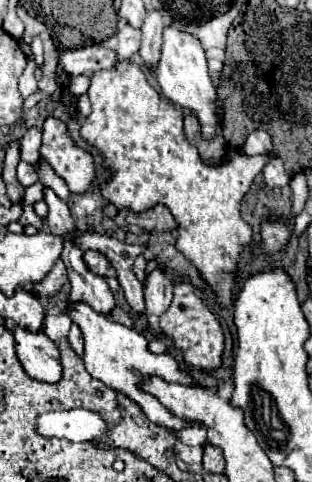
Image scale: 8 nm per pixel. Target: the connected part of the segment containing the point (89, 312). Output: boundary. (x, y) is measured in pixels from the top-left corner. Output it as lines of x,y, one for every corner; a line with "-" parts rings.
68,302
68,316
72,318
74,324
80,326
82,330
82,338
84,338
84,366
88,370
88,374
100,382
104,382
108,388
128,396
130,400
134,400
142,412
148,416
150,422
154,424
160,424
164,428
170,428
170,430
182,430
186,426
200,426
198,422
184,422
180,418
176,418
174,414
170,414
156,398
152,398
150,394
144,394
138,390
138,382
156,374
156,376
162,376
166,382
184,382
184,384
194,384
192,378
182,372
178,368
178,362
168,356
168,354
150,354
146,350
146,336
136,332
134,328
126,328
114,320
110,320
108,316
104,314
98,314
94,312
86,302

